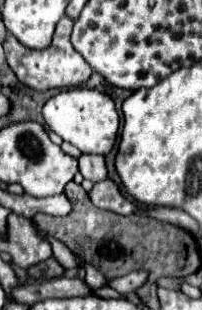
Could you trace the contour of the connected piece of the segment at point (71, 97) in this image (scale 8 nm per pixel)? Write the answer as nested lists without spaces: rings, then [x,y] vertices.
[[[85,87],[61,91],[45,103],[43,117],[53,133],[57,133],[63,141],[69,141],[83,153],[107,155],[107,153],[111,153],[111,149],[117,141],[119,113],[115,109],[113,99],[101,91],[93,91],[93,89],[85,89]]]

